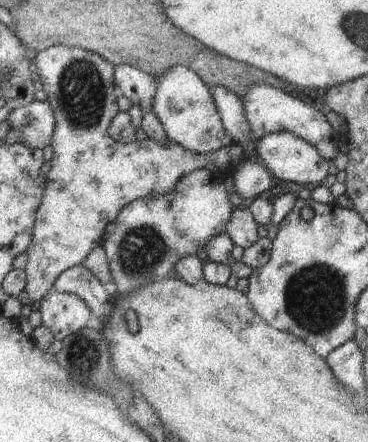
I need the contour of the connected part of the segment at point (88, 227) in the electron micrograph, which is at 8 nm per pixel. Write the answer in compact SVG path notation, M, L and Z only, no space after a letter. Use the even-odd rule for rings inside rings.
M55 44L37 54L32 55L36 63L36 77L41 82L43 91L47 93L48 102L55 110L56 130L52 139L53 154L50 160L51 172L46 178L49 182L63 184L60 188L49 186L43 191L41 206L37 210L34 227L34 240L27 250L26 264L27 285L25 294L28 302L41 302L54 289L55 284L67 270L76 265L83 265L89 254L104 244L107 226L115 223L124 209L135 200L155 198L176 190L184 177L200 169L211 173L228 174L235 166L235 151L224 147L211 153L197 154L181 147L173 140L166 139L159 143L153 138L134 140L128 144L120 144L109 136L109 126L117 116L118 90L115 86L115 67L103 56L76 47Z

